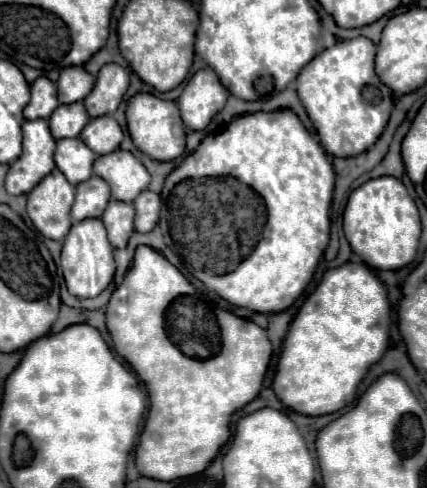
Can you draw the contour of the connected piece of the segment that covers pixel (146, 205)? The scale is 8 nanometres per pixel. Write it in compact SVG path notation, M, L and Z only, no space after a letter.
M143 190L143 194L139 194L139 198L135 198L133 202L135 206L135 230L137 232L149 232L159 218L159 208L161 208L161 198L159 194L151 192L151 190Z

